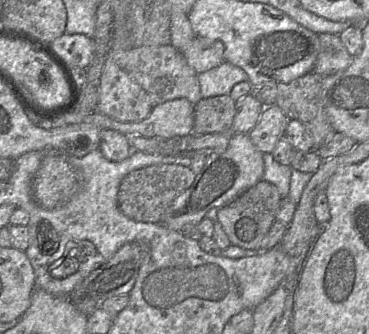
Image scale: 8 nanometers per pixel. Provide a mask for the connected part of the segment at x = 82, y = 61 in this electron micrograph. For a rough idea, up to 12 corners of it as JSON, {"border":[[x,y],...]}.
{"border":[[63,33],[51,42],[70,67],[87,69],[95,41]]}

